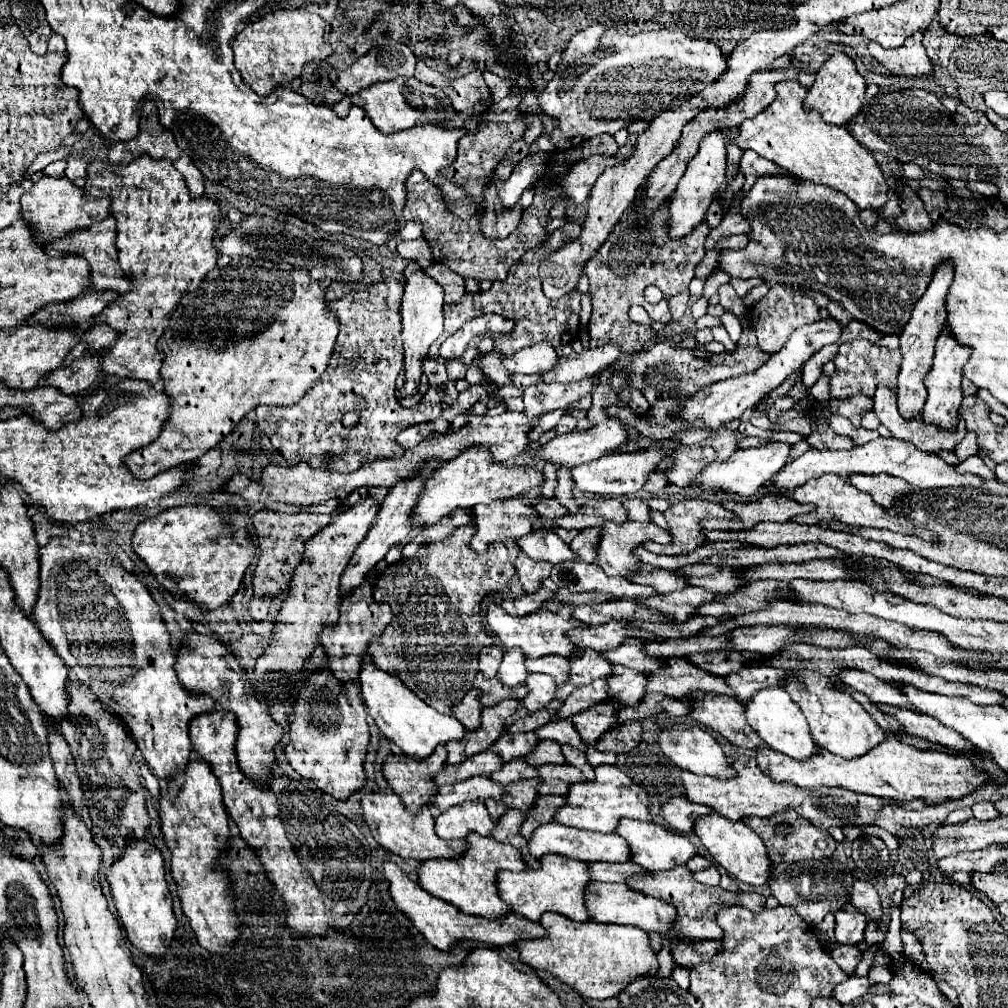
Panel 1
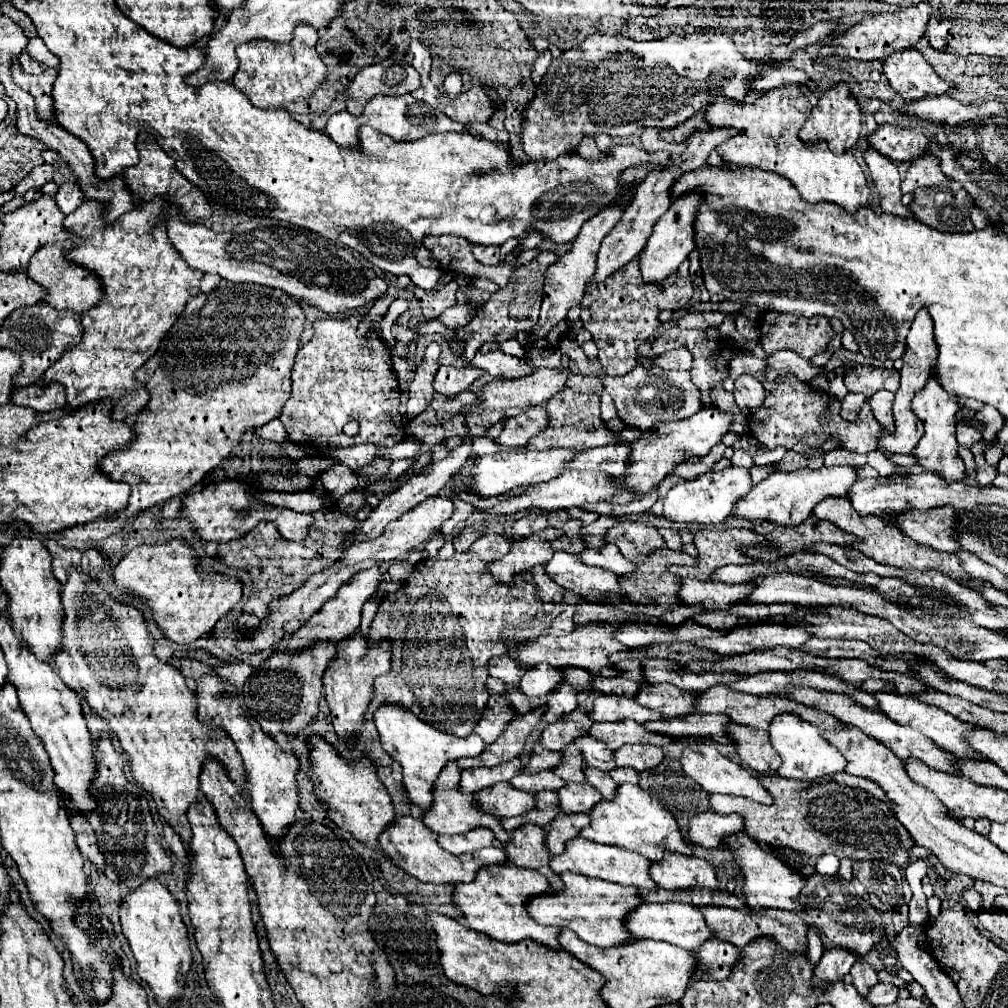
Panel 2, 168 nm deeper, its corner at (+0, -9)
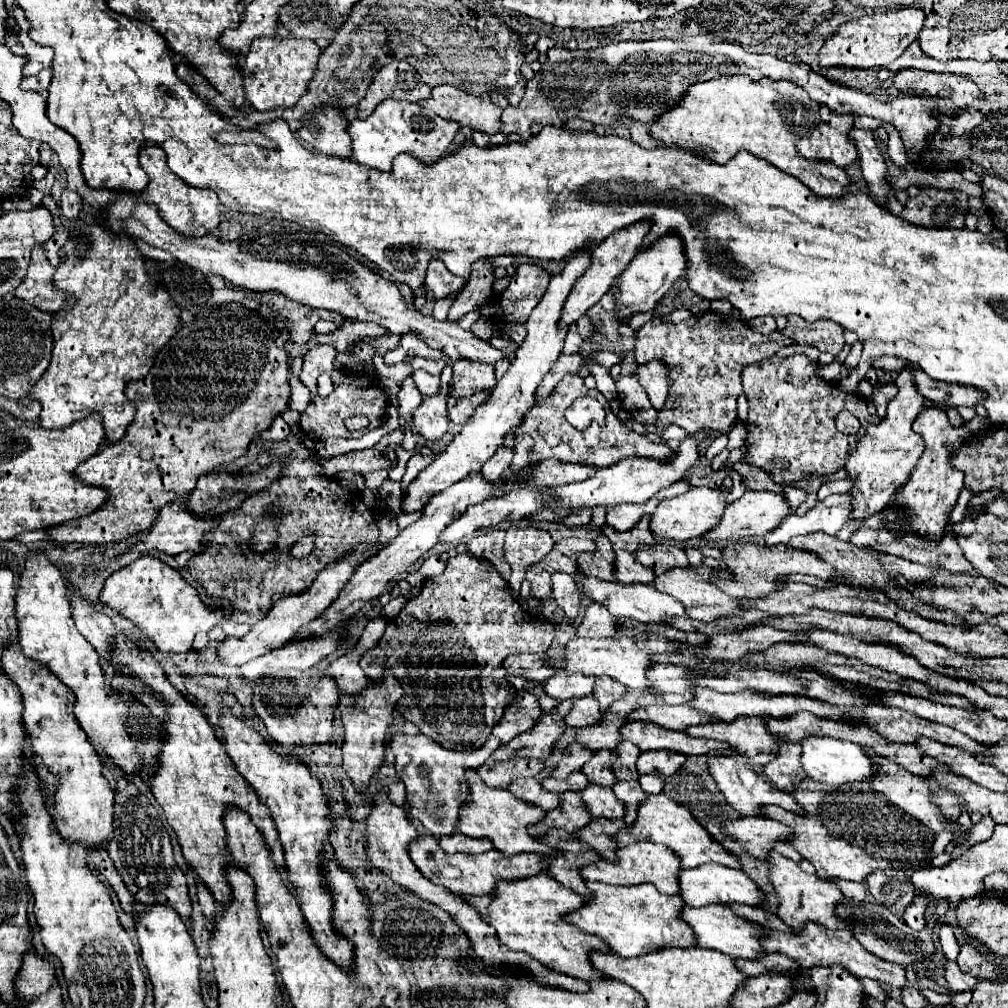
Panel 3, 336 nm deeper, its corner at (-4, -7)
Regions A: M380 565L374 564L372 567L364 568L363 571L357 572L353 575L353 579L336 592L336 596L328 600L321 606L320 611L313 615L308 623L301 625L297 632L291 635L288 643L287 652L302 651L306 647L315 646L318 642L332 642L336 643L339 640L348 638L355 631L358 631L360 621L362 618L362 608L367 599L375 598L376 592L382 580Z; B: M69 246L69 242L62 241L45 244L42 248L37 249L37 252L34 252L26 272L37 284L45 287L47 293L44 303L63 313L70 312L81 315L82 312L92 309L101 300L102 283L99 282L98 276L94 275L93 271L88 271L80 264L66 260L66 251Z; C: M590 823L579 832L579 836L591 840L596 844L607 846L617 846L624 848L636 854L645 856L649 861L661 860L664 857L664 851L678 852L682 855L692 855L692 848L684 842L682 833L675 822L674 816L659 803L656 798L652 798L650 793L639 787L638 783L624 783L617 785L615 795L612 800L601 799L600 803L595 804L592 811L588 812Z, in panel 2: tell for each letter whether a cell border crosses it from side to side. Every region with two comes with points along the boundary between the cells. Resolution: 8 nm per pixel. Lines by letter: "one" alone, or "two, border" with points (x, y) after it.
A: one
B: one
C: one

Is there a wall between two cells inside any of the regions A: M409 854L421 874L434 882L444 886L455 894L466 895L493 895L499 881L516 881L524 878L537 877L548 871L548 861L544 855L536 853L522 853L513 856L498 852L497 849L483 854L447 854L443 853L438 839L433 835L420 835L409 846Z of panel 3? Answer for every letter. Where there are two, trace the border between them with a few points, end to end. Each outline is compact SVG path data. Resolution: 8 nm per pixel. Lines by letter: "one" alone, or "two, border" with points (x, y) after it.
A: one

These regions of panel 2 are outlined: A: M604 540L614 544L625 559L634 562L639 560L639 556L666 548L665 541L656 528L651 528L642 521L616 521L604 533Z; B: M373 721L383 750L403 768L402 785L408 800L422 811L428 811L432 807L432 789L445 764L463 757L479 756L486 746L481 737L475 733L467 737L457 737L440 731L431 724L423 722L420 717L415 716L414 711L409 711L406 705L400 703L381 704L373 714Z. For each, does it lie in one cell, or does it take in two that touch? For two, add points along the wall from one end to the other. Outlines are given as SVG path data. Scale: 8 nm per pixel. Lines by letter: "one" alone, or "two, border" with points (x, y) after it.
A: one
B: one

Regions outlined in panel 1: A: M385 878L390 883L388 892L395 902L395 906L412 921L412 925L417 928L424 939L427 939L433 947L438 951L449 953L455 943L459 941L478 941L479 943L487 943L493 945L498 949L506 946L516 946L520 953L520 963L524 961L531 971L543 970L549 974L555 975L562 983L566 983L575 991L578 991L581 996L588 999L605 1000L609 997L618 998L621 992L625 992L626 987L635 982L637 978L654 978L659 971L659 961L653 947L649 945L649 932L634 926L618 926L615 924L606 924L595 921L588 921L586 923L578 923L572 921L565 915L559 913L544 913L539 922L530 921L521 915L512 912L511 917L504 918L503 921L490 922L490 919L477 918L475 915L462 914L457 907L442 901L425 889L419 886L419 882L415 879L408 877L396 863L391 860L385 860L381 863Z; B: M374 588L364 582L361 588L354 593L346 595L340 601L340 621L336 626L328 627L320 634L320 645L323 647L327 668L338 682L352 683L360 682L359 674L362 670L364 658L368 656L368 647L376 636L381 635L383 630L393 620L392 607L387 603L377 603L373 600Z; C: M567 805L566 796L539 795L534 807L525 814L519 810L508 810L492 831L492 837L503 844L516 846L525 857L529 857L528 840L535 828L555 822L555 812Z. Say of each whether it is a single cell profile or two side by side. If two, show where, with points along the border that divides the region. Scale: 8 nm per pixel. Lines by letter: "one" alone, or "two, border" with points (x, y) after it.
A: two, border (540, 922), (547, 932), (546, 937), (520, 941), (515, 945)
B: one
C: two, border (526, 814), (519, 832), (527, 840)

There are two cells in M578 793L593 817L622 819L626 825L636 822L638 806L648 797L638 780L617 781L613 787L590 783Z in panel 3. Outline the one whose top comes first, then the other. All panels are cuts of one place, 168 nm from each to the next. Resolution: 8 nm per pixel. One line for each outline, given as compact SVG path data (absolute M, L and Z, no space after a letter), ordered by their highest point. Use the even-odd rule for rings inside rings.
M638 780L617 781L612 790L625 803L626 814L622 820L626 825L633 825L638 815L638 806L646 801L648 794L641 789Z
M590 783L578 793L585 802L587 811L593 817L610 819L623 819L625 817L625 803L617 798L612 787Z

